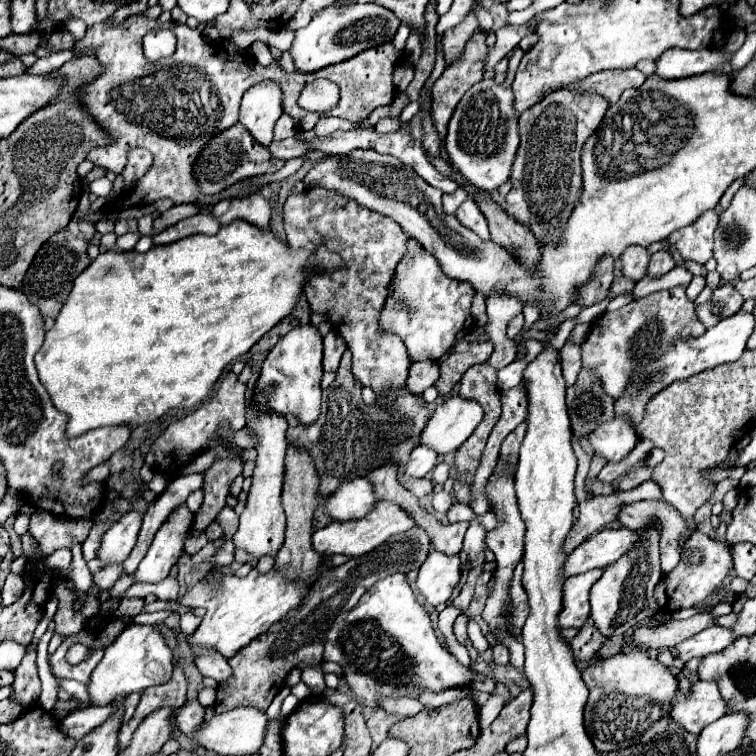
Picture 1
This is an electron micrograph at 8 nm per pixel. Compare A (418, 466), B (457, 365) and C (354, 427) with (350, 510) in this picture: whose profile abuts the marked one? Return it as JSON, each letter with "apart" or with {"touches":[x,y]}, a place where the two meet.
{"A":"apart","B":"apart","C":{"touches":[343,482]}}

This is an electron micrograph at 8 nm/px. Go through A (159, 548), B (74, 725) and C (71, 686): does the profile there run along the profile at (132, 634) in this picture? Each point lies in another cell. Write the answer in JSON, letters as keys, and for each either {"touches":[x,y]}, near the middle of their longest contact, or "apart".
{"A":"apart","B":{"touches":[100,705]},"C":{"touches":[88,694]}}

